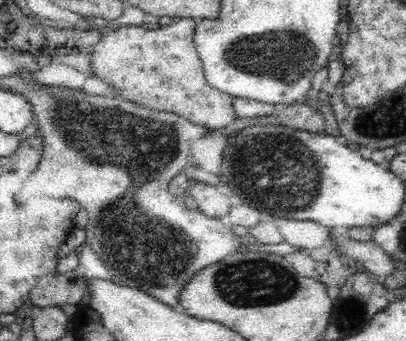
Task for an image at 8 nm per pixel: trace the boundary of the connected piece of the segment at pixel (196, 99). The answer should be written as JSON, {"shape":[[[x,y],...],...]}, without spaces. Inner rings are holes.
{"shape":[[[175,19],[173,24],[148,30],[126,26],[102,37],[90,56],[94,76],[113,86],[127,101],[153,110],[173,112],[200,127],[220,129],[237,120],[232,96],[214,90],[206,82],[194,43],[198,20]]]}

